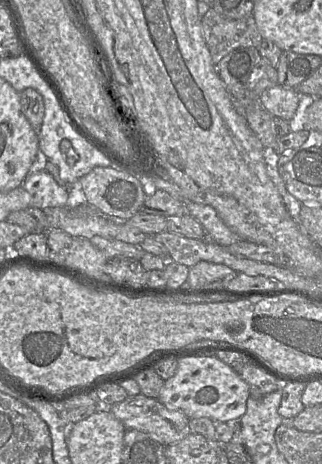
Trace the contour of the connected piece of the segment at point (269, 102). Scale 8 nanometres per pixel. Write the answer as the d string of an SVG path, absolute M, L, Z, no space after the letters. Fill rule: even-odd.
M279 84L265 90L260 96L261 104L272 116L290 121L299 104L300 95L295 88Z

